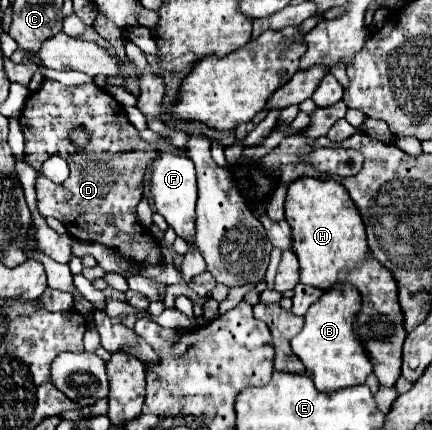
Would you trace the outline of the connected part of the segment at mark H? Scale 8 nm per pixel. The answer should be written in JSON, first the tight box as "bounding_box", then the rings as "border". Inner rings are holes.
{"bounding_box":[285,178,407,386],"border":[[[297,178],[287,188],[285,220],[291,226],[291,250],[301,264],[301,284],[329,290],[337,282],[349,282],[361,292],[363,308],[355,320],[355,332],[373,362],[379,382],[383,386],[395,386],[401,376],[401,348],[407,336],[397,300],[397,284],[391,272],[369,254],[365,228],[349,192],[335,180]],[[357,252],[361,252],[361,260]]]}

